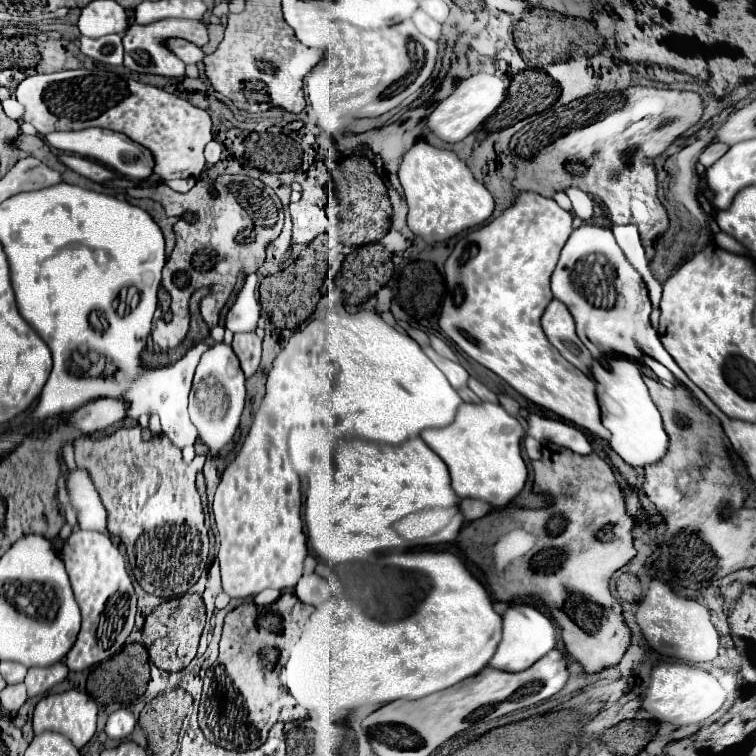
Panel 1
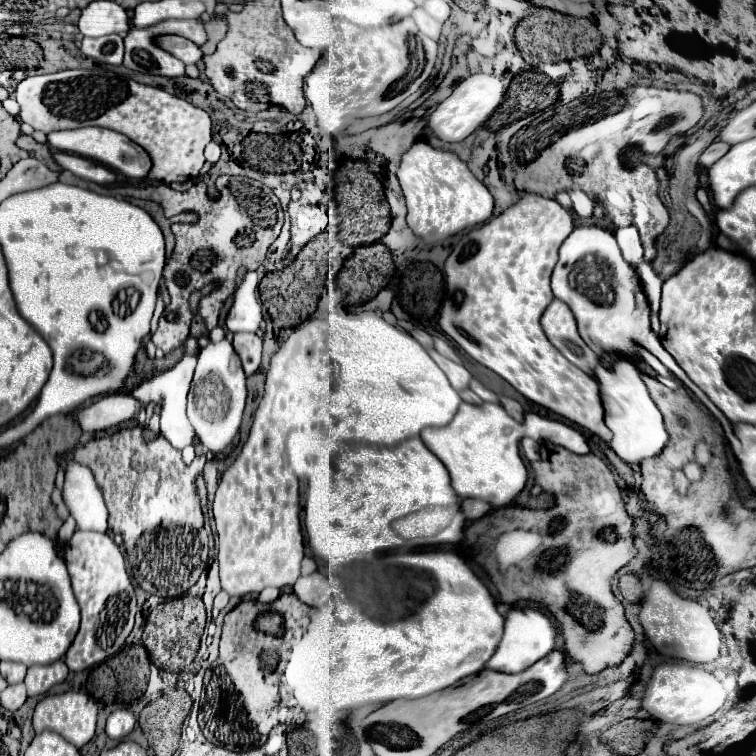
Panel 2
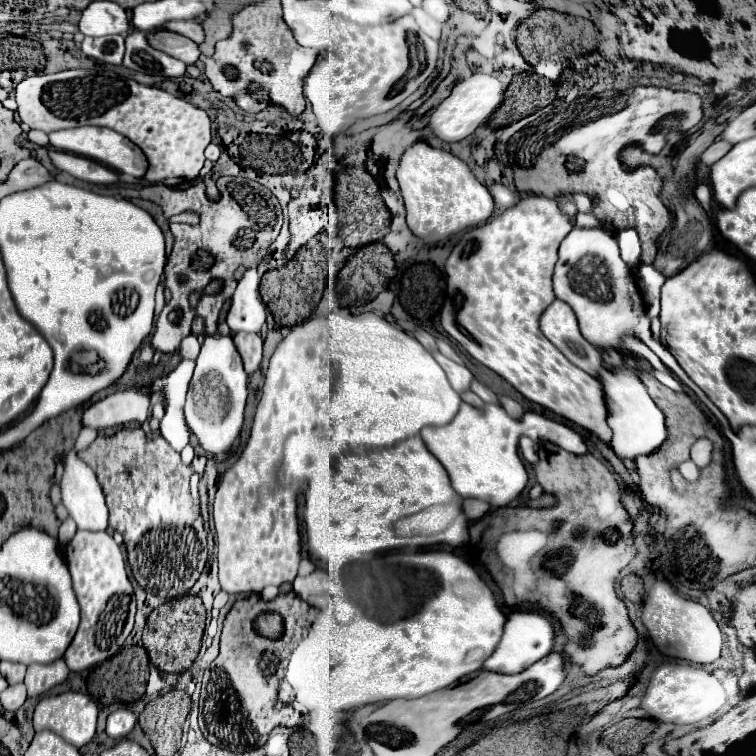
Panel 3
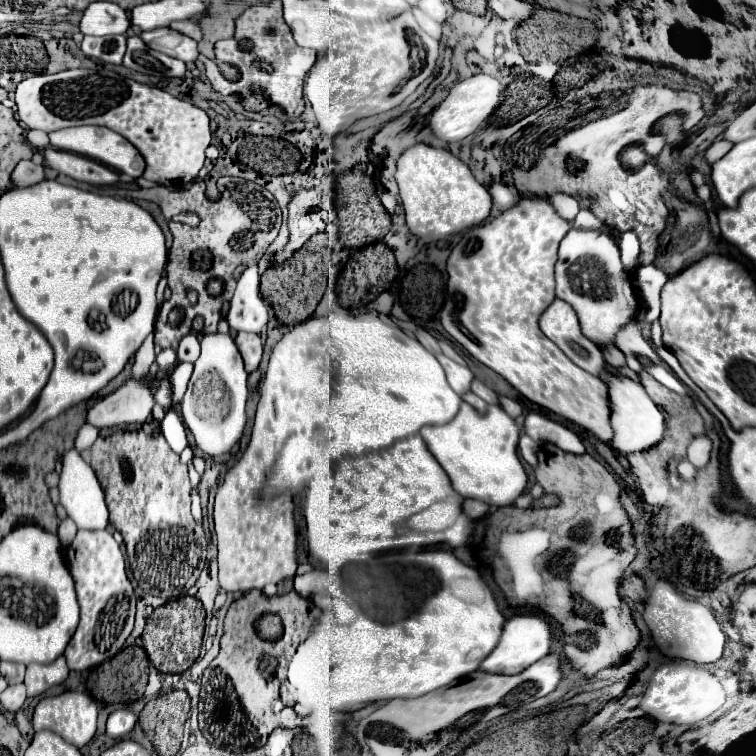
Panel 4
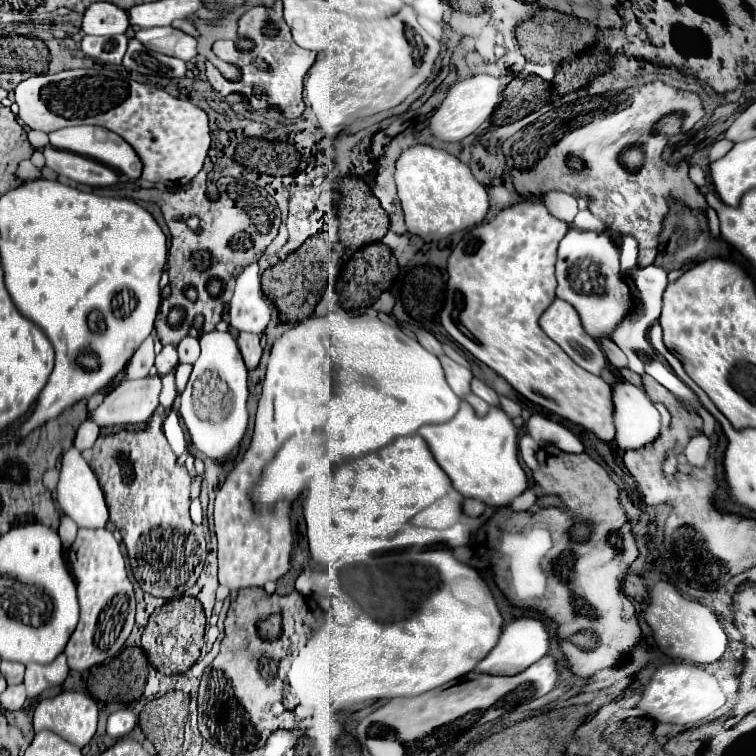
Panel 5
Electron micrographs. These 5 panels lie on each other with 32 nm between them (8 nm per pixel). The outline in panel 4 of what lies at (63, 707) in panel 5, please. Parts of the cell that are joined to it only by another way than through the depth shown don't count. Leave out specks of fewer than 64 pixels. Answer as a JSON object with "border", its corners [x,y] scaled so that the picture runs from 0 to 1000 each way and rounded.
{"border":[[[85,915],[58,923],[45,939],[45,966],[69,966],[87,981],[108,989],[127,971],[130,934],[122,921]]]}

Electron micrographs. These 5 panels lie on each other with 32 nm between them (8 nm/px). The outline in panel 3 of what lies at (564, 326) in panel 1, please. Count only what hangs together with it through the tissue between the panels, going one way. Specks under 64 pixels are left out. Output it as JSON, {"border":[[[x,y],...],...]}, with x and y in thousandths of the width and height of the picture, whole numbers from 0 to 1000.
{"border":[[[733,397],[717,415],[714,421],[714,434],[720,439],[720,444],[728,447],[728,452],[743,463],[743,468],[762,481],[765,487],[770,487],[772,492],[778,492],[780,497],[791,495],[791,487],[796,484],[796,474],[794,466],[788,466],[786,458],[780,458],[767,437],[765,437],[765,426],[762,418],[757,413],[757,407],[749,399]]]}

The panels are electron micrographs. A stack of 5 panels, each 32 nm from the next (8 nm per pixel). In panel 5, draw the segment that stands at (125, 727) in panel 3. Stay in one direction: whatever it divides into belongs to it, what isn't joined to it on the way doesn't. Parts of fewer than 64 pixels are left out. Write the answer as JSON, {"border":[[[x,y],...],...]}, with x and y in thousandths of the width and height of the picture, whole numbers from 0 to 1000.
{"border":[[[169,937],[153,939],[143,947],[143,960],[140,960],[140,971],[151,979],[164,976],[167,971],[172,971],[172,966],[180,960],[180,944]]]}

